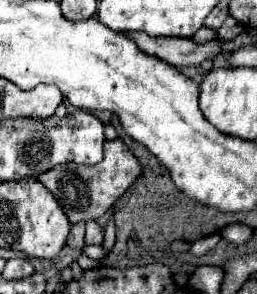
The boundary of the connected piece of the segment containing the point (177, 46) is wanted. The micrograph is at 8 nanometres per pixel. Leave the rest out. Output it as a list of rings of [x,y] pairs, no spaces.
[[[125,33],[143,53],[157,57],[169,65],[199,65],[205,59],[215,59],[221,53],[221,41],[213,39],[205,45],[195,45],[191,39],[179,37],[149,37],[147,33]]]

